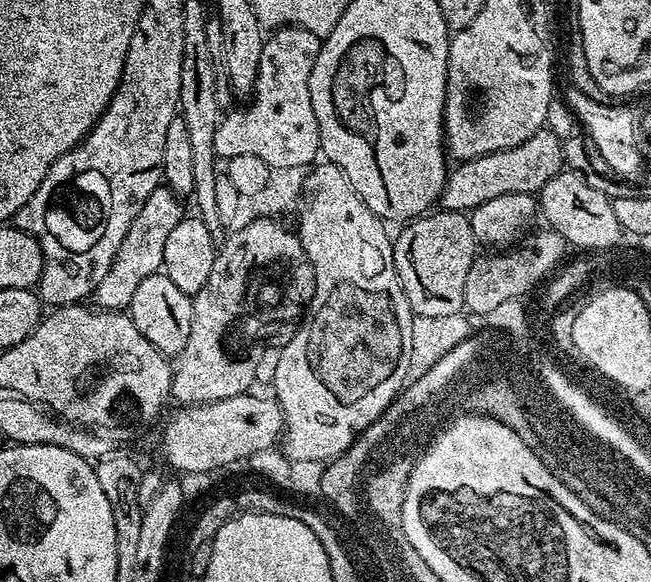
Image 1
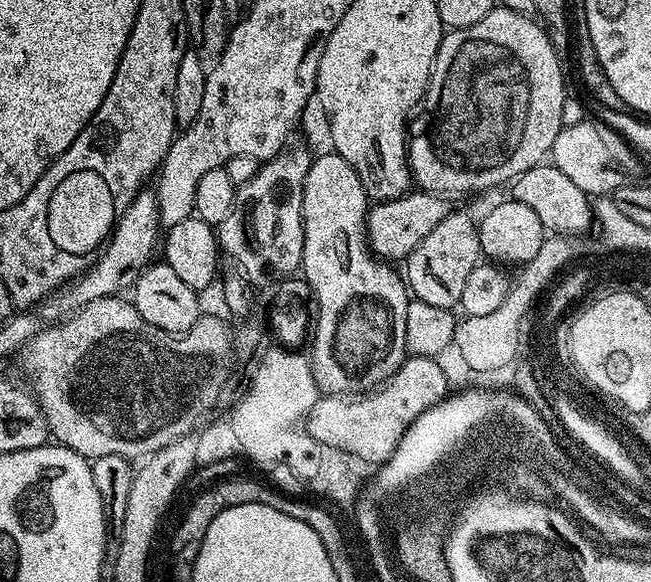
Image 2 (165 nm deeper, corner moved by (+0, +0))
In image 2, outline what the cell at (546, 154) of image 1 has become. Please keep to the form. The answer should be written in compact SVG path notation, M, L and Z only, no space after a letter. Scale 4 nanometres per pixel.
M409 190L403 196L393 200L381 200L373 203L366 213L366 227L368 230L368 247L373 256L385 262L407 261L408 255L446 218L450 211L443 195L423 190Z

